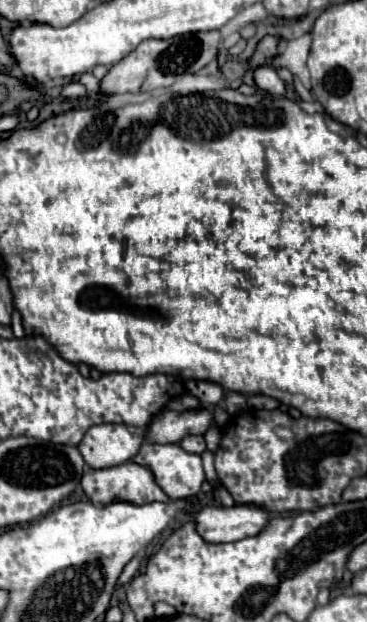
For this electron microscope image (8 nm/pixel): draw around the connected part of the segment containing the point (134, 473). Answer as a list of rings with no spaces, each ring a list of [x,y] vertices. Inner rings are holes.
[[[131,461],[123,463],[123,465],[107,467],[107,469],[91,469],[91,471],[87,471],[83,475],[83,479],[81,479],[81,487],[83,487],[85,495],[89,497],[89,501],[103,503],[103,505],[111,505],[115,501],[131,501],[131,505],[147,505],[151,501],[159,501],[159,503],[169,501],[169,497],[153,481],[151,471],[147,471],[145,467],[141,467],[137,463],[131,463]]]

